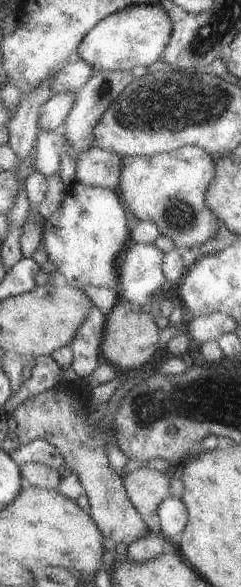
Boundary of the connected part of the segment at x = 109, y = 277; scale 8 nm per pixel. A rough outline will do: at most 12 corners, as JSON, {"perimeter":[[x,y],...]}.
{"perimeter":[[72,183],[43,222],[71,287],[116,289],[129,238],[117,193]]}

